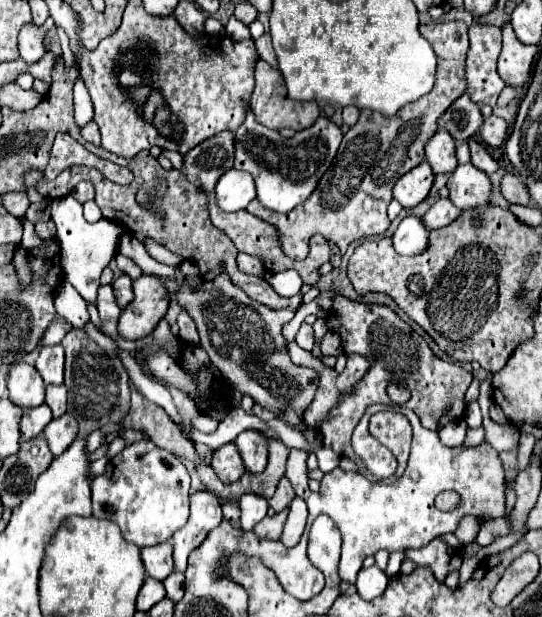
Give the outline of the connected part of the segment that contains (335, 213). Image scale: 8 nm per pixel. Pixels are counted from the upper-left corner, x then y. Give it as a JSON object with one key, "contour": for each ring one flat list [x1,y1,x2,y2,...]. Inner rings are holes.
{"contour":[[428,22,420,26,420,34,430,42,438,58,434,88,416,102,402,106,392,118,362,110,358,122,344,134,332,166,306,200,306,206,300,204,288,214,276,214,260,206,258,200,252,200,246,208,250,214,278,228,278,240,289,258,304,260,314,234,322,234,340,248,340,254,344,254,348,244,356,238,370,238,388,230,390,222,386,208,392,200,396,180,424,160,424,144,436,132,438,118,466,92,464,60,468,52,468,26,464,22]]}

